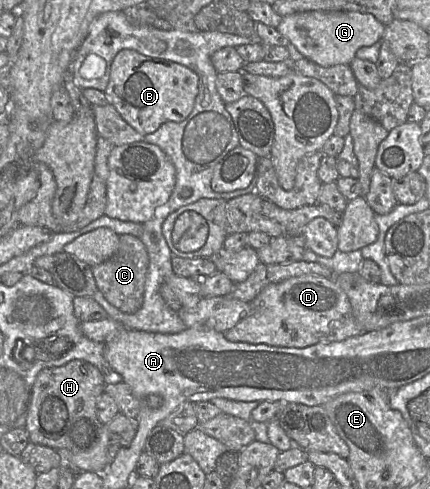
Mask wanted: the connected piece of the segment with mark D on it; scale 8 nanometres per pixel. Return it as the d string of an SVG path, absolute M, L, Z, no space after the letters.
M302 275L266 286L251 302L249 312L231 329L223 332L231 342L267 344L276 347L302 348L316 343L341 341L348 337L364 334L352 314L346 293L333 278Z

